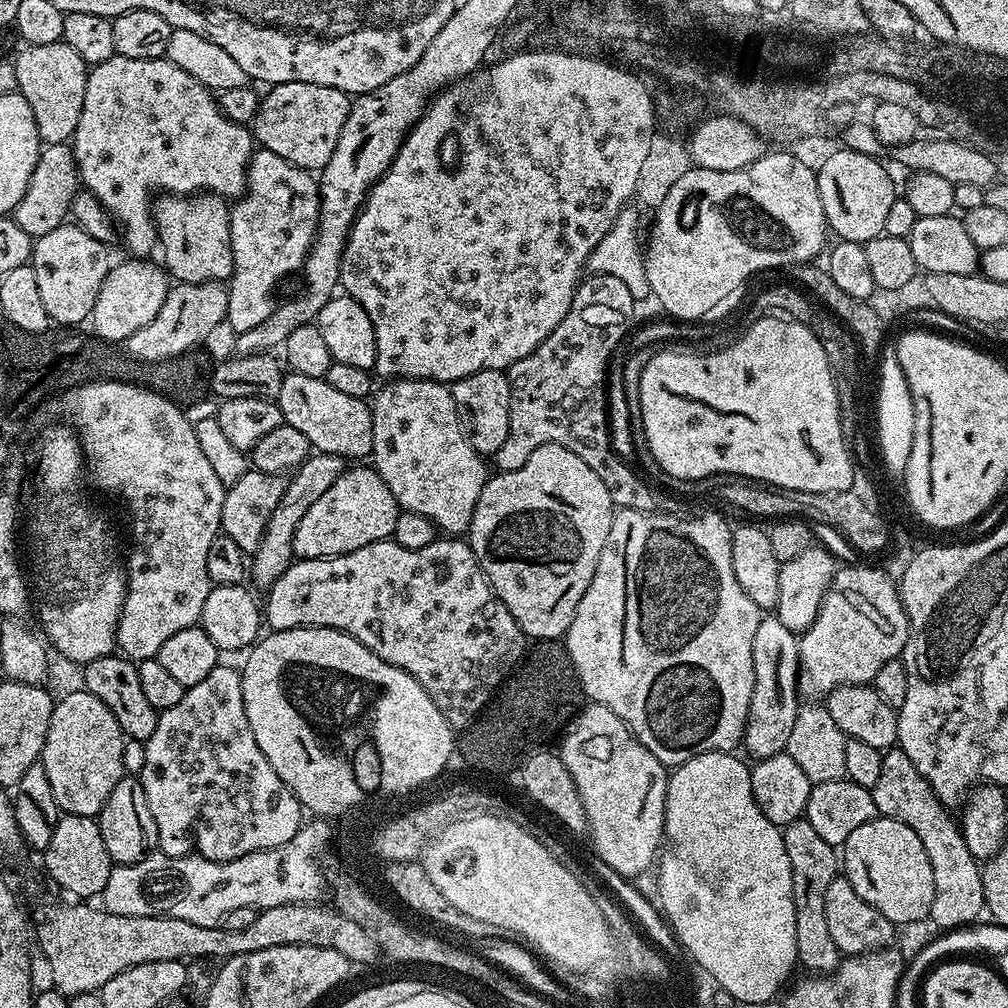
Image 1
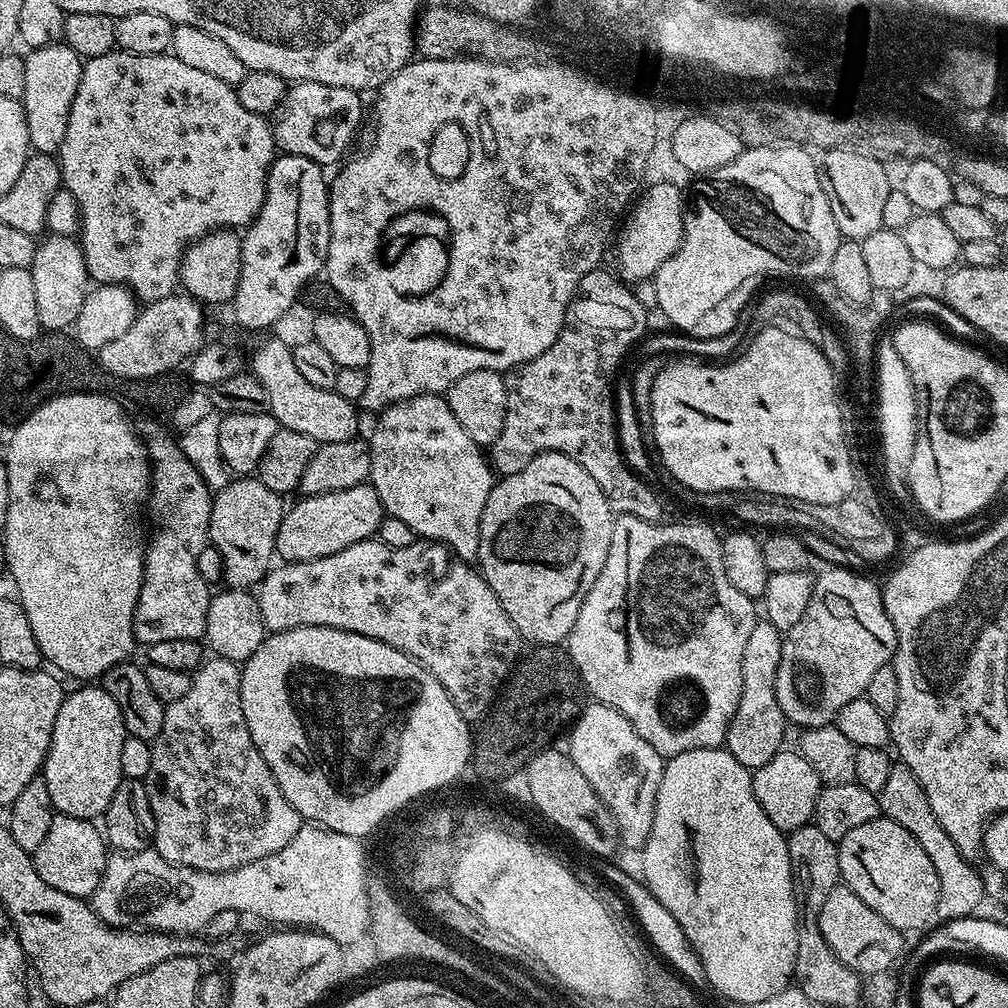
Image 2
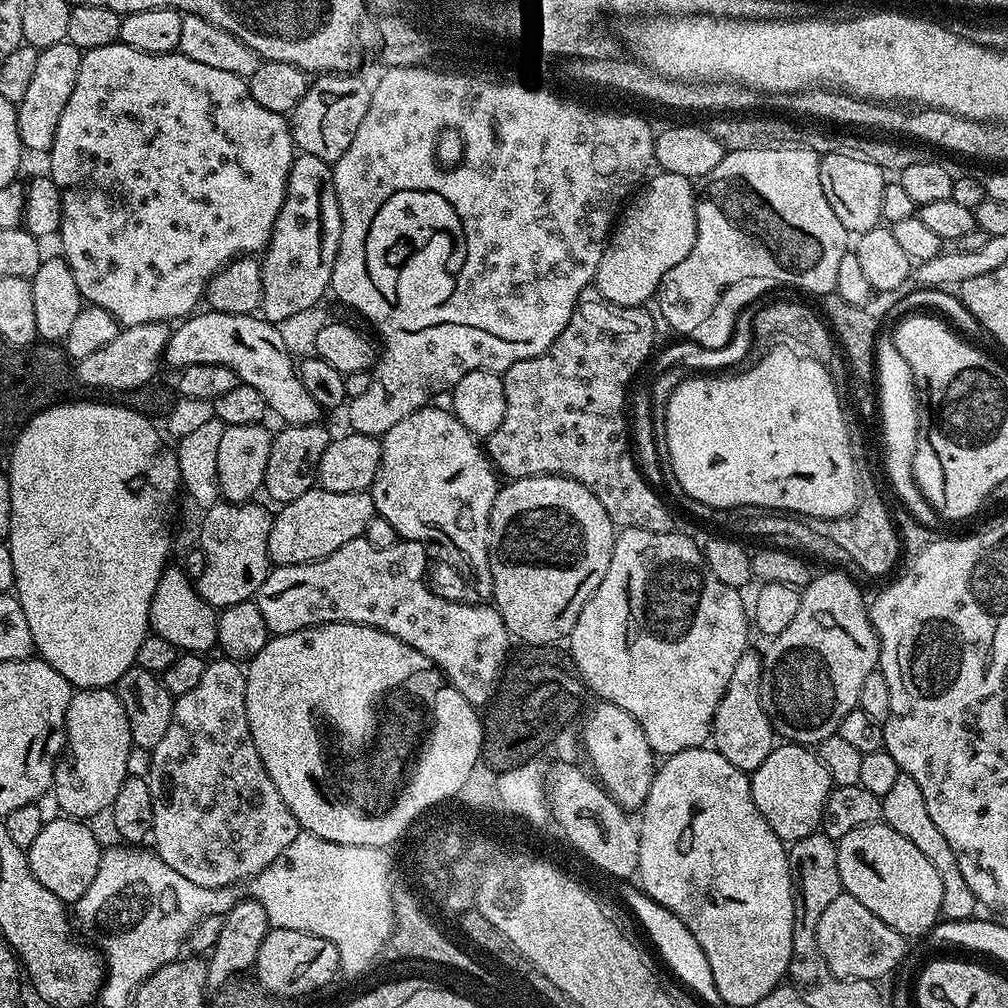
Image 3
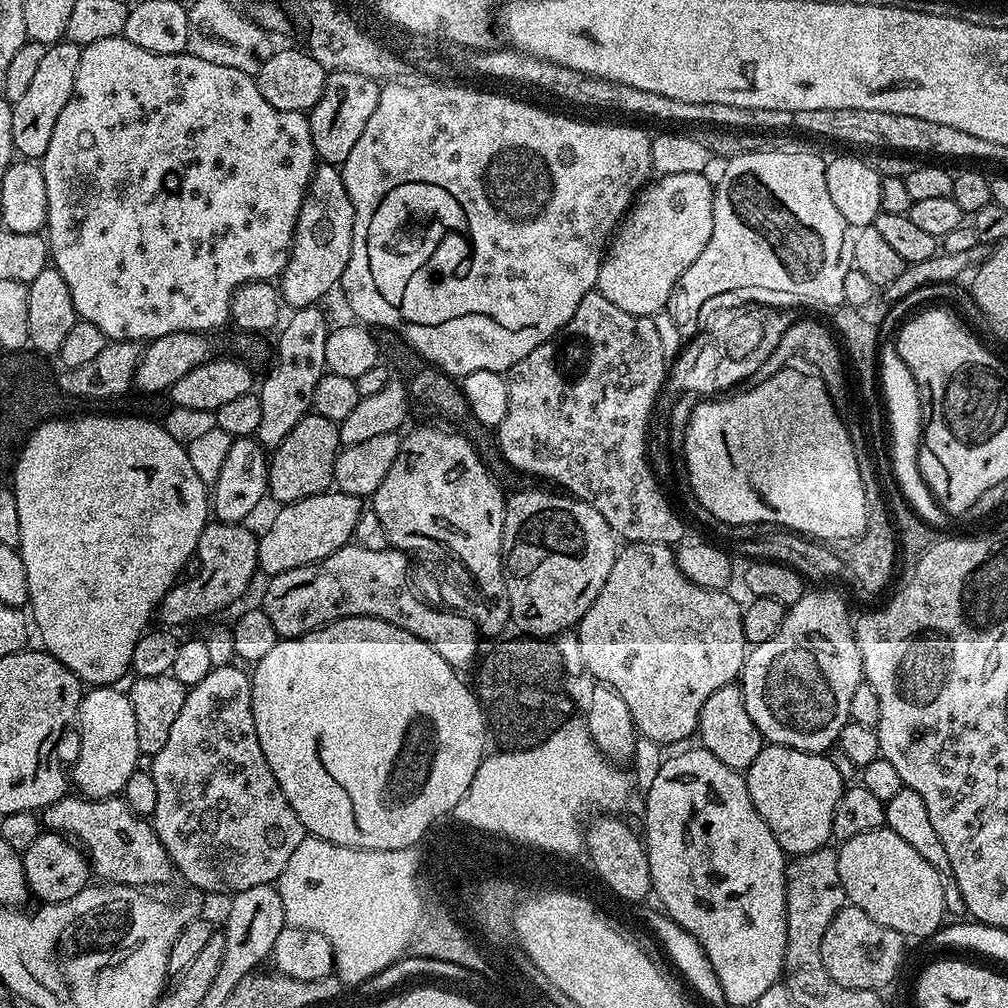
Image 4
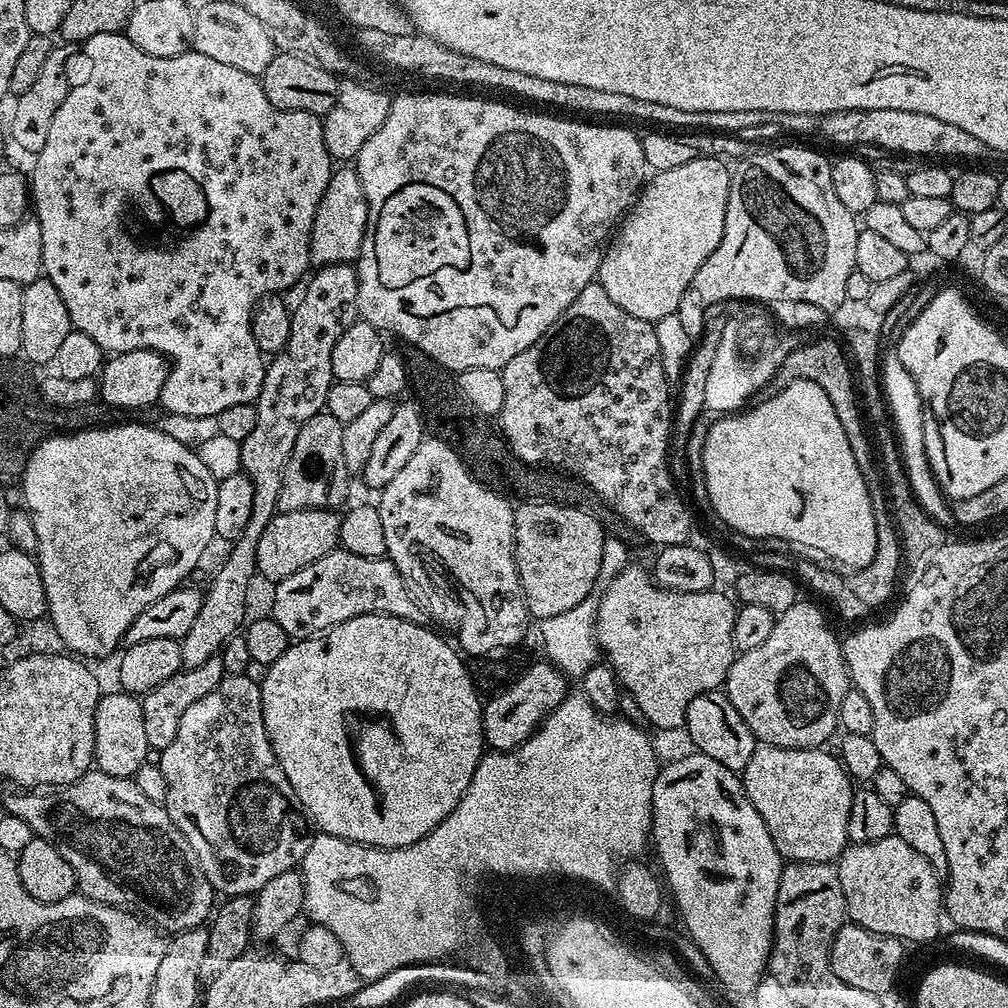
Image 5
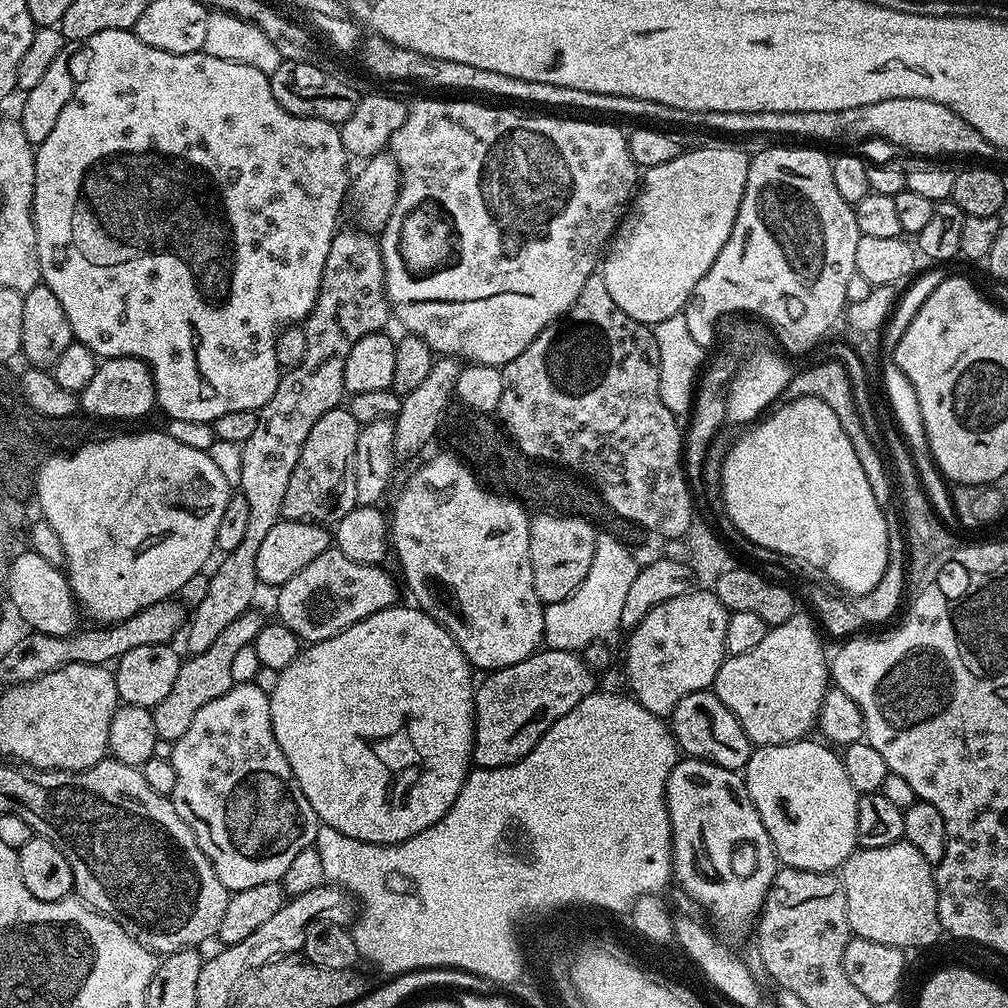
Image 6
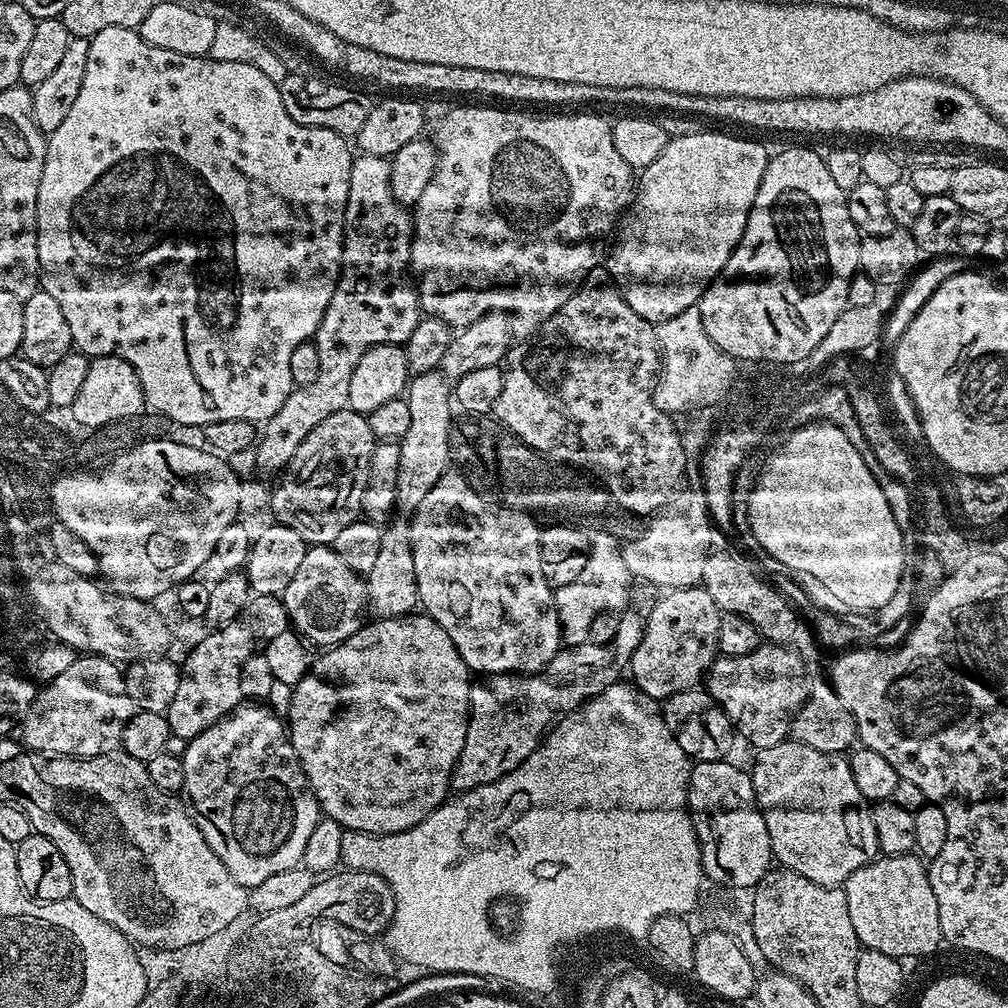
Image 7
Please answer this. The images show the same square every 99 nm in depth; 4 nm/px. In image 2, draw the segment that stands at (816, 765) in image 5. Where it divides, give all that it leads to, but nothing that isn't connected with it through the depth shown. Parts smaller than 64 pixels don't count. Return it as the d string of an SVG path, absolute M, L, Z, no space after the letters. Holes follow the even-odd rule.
M796 750L778 751L766 766L752 772L752 789L754 798L758 798L758 806L766 810L766 818L770 818L770 822L785 834L798 830L815 817L821 787L821 778L814 767Z

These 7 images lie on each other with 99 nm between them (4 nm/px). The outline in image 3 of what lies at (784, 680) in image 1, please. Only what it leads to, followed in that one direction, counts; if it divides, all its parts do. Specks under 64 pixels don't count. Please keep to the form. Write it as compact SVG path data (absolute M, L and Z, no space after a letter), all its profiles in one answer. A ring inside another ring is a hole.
M755 650L744 652L734 665L734 674L730 674L730 682L726 682L726 694L722 694L722 702L718 702L718 710L712 719L711 747L722 754L730 766L738 766L738 770L749 774L766 762L774 747L772 723L760 697L761 682L761 653Z

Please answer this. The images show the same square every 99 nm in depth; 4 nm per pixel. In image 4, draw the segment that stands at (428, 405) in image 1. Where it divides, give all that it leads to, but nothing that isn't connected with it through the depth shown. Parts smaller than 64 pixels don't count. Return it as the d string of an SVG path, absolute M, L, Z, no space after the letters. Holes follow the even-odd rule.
M440 426L416 428L400 442L400 453L390 466L390 474L382 478L382 486L370 497L370 508L382 518L386 526L389 545L401 552L413 546L413 538L422 538L424 542L433 541L453 552L459 561L466 564L466 570L477 578L477 585L482 590L488 604L487 616L505 615L508 596L504 592L504 555L502 554L502 526L504 525L505 493L500 493L497 477L488 471L480 458L480 453L459 431L445 430Z

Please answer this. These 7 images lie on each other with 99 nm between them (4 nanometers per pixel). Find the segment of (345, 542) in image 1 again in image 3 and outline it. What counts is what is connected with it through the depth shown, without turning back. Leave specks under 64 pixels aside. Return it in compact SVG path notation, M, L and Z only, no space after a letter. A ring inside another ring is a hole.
M317 486L302 498L294 498L283 505L272 517L268 558L273 565L312 564L316 560L334 554L346 542L363 537L370 518L376 515L376 507L368 492L325 492Z

